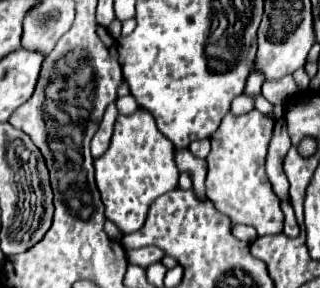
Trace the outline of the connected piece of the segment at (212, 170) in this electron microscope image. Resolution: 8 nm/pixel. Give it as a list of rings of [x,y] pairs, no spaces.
[[[257,110],[243,116],[227,114],[221,126],[211,134],[211,152],[207,156],[207,198],[215,208],[227,214],[235,224],[247,224],[257,230],[259,236],[283,232],[283,212],[279,198],[275,196],[271,182],[265,174],[265,156],[273,132],[273,120]]]

